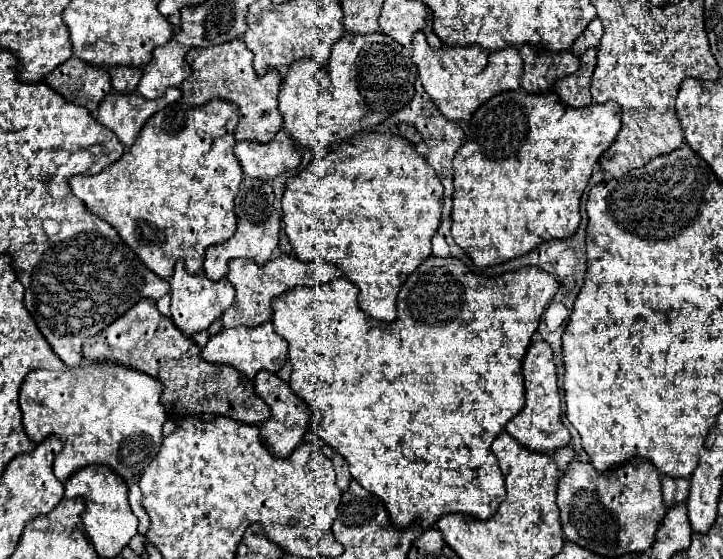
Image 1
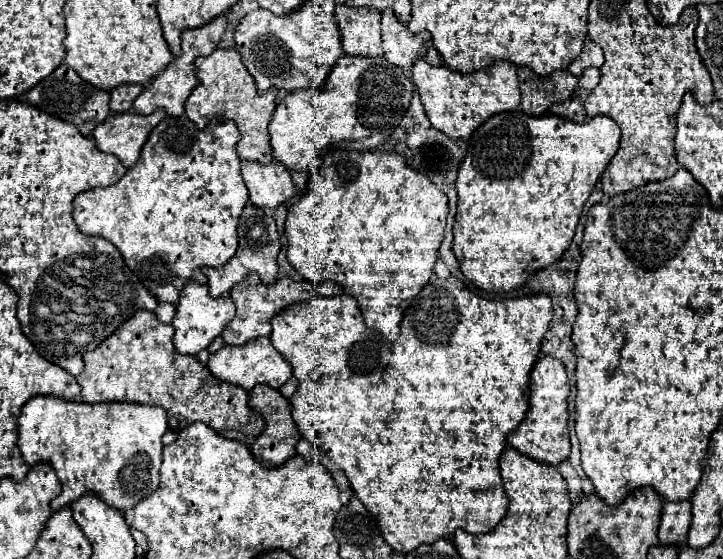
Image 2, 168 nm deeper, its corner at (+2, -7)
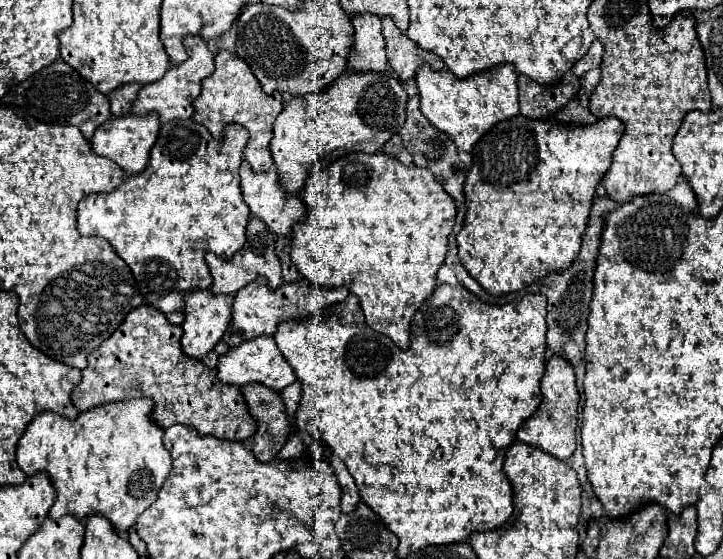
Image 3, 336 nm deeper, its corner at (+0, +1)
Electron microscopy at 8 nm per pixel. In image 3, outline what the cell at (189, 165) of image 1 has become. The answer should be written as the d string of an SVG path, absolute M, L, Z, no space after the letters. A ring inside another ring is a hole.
M192 118L172 120L160 128L158 140L150 152L150 164L144 172L126 178L110 194L90 194L78 204L78 232L82 236L100 236L112 244L116 254L132 270L136 286L148 306L154 306L164 314L182 312L184 296L188 292L212 284L204 262L206 252L212 252L222 260L232 260L232 256L244 246L250 212L238 188L238 168L244 158L242 150L246 142L248 132L238 126L226 128L226 136L216 140Z

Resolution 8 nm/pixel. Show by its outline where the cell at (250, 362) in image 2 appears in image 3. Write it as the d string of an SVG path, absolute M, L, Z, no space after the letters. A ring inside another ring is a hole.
M258 336L254 340L242 342L236 348L230 348L218 360L218 378L224 384L234 384L234 386L244 386L244 384L250 384L250 382L258 382L258 384L266 384L268 388L272 388L276 392L284 390L286 386L290 386L296 380L290 364L278 352L276 342L274 342L272 336Z

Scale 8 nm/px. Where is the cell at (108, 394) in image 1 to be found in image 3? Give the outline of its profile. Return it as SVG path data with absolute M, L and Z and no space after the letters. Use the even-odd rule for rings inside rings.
M134 398L126 402L96 406L80 414L76 420L66 420L54 412L42 412L30 422L24 436L18 440L18 466L26 476L34 476L38 472L48 474L52 486L58 492L58 500L48 512L52 520L58 520L66 514L84 520L96 514L110 520L114 530L122 534L136 524L136 518L146 508L150 508L150 504L158 496L158 490L162 488L164 480L172 470L170 454L162 444L164 430L150 420L150 406L150 398Z

